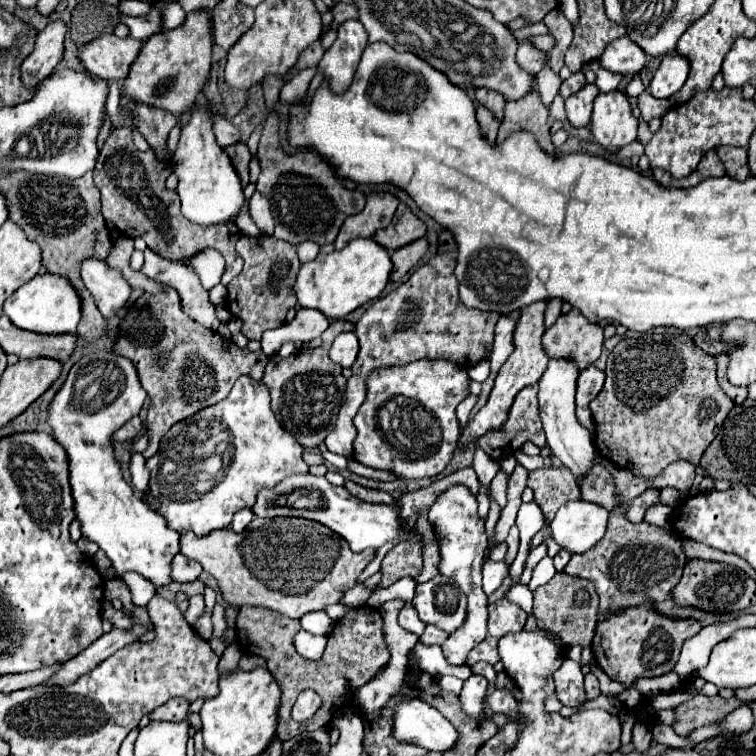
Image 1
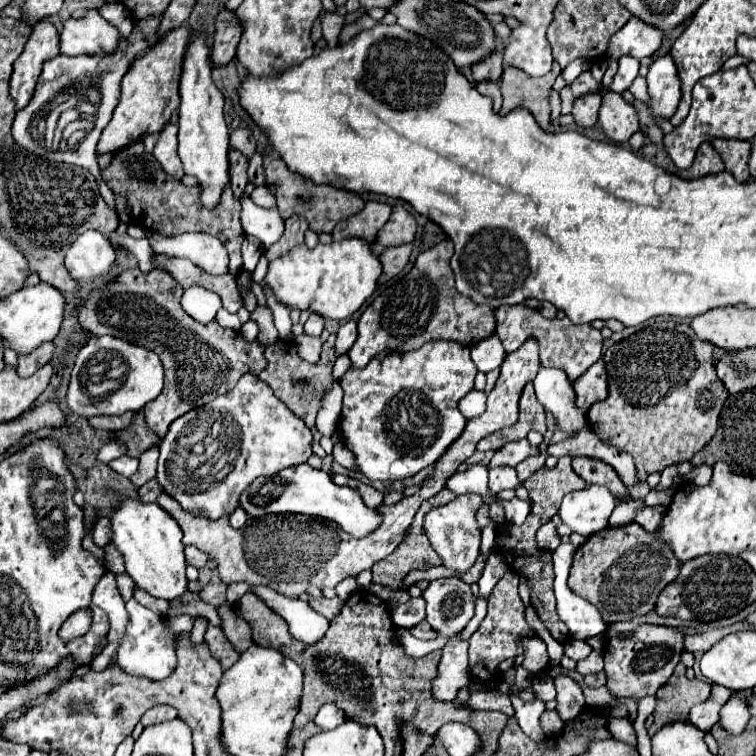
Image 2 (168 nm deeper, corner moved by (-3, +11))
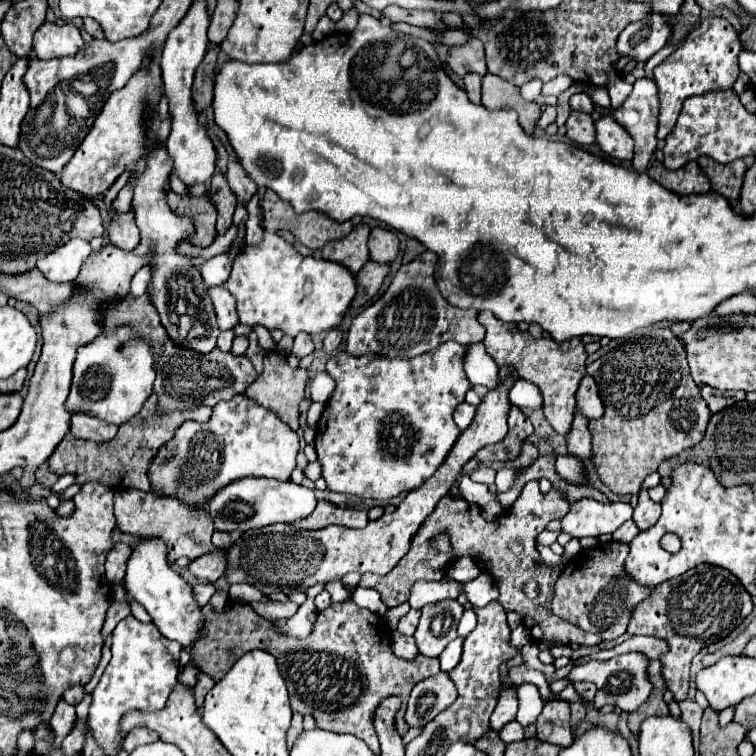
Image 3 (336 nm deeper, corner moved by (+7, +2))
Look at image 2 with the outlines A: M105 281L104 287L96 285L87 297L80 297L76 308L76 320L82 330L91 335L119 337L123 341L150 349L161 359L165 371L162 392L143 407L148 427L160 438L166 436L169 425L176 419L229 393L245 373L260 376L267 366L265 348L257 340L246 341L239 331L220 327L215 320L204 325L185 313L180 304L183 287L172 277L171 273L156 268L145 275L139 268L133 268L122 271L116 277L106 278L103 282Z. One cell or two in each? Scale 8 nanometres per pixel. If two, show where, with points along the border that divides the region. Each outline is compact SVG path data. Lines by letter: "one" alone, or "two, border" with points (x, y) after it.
A: one

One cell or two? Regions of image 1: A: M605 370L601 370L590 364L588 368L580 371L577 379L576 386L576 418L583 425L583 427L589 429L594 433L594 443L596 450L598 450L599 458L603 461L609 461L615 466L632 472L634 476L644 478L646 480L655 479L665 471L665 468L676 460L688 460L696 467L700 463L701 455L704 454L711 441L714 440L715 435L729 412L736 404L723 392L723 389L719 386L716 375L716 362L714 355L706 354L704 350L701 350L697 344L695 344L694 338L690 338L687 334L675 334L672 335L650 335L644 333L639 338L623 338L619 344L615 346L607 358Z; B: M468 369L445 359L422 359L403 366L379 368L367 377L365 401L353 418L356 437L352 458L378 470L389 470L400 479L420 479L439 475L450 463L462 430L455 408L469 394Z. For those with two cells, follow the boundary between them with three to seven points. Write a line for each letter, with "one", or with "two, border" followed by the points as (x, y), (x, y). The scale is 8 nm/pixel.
A: two, border (604, 370), (605, 379), (602, 388), (589, 403), (589, 411), (594, 424), (593, 432)
B: one

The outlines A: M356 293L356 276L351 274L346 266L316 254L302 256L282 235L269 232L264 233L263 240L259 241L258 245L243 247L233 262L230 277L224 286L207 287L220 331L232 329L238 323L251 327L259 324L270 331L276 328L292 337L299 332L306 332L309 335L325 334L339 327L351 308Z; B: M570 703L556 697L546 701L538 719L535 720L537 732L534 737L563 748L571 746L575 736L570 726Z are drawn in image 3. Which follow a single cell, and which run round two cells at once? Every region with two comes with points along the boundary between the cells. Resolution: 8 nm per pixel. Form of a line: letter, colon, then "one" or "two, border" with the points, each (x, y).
A: two, border (225, 286), (235, 300), (239, 322)
B: one

